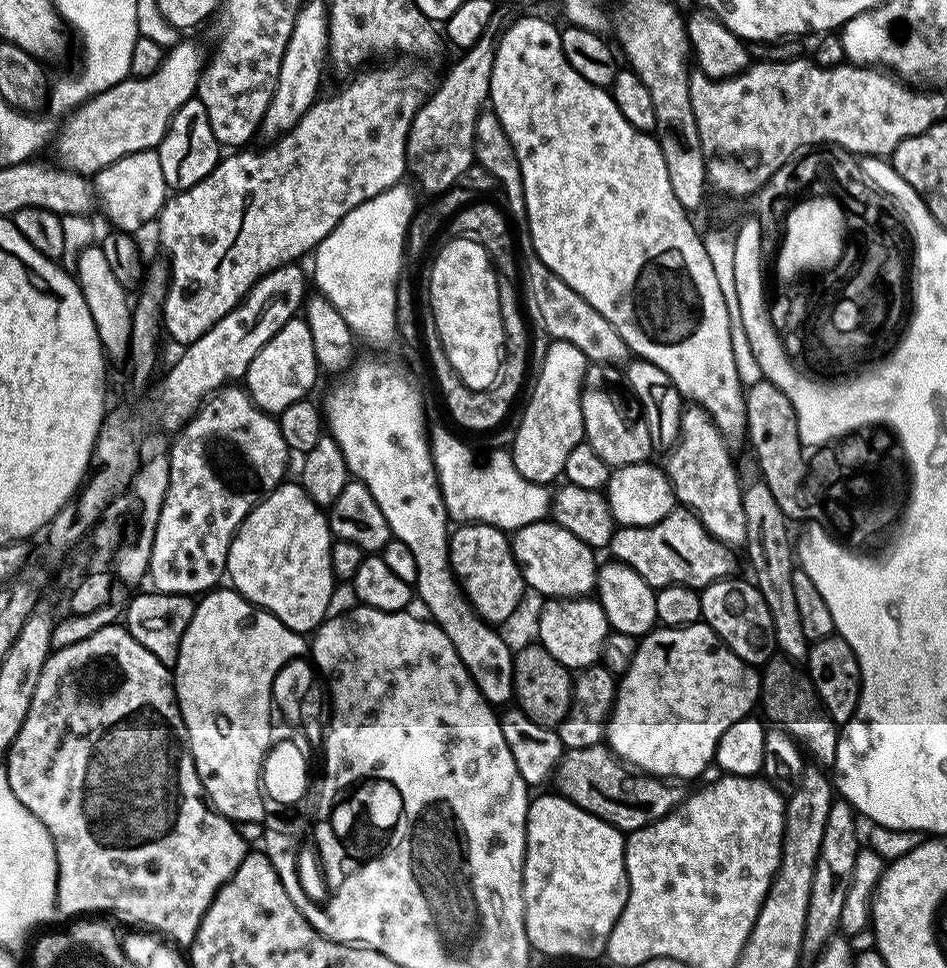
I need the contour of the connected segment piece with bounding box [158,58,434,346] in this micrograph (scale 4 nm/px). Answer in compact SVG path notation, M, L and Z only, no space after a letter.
M396 58L393 64L384 64L381 68L369 67L365 76L356 76L349 82L345 88L337 90L333 96L325 95L317 99L316 103L310 106L306 114L295 124L290 131L285 132L283 136L273 139L269 148L264 148L261 152L244 152L248 150L236 150L231 154L225 155L217 164L216 169L202 182L195 184L193 188L187 188L185 192L176 192L171 198L164 201L164 209L160 211L158 225L160 224L160 240L164 244L172 244L168 252L172 255L172 264L170 263L170 275L168 278L168 293L164 299L164 322L163 331L168 332L174 339L180 343L180 346L187 346L194 343L218 318L230 314L237 304L244 299L245 294L258 283L266 274L270 274L276 268L284 264L291 264L299 261L299 256L304 256L315 250L326 237L354 210L354 206L362 206L370 198L385 192L390 186L401 183L405 179L408 171L408 159L406 158L406 142L410 134L412 120L418 114L418 110L423 106L434 88L434 76L427 68L427 63L417 62L412 58Z

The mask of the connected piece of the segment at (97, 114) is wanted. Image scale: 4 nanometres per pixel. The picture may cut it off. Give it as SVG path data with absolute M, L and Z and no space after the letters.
M184 38L165 51L164 60L158 66L158 70L154 70L154 74L123 80L110 86L110 90L98 94L94 99L87 100L61 123L65 123L61 128L59 125L55 133L56 156L60 159L57 161L63 167L79 172L81 176L91 177L101 172L106 166L118 162L118 158L135 152L159 149L174 114L186 101L196 96L196 87L200 81L200 73L204 71L205 63L205 53L200 53L200 48L194 41Z

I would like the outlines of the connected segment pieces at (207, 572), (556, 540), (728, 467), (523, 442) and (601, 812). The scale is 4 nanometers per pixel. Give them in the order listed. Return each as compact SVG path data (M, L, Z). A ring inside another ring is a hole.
M243 386L222 388L220 391L214 393L214 395L208 397L204 405L197 410L195 416L193 416L179 432L175 433L173 440L176 441L173 442L172 448L170 447L170 451L168 452L170 486L168 487L167 498L164 500L162 514L158 518L158 526L154 534L154 546L152 547L150 562L148 563L147 579L149 581L152 580L151 587L155 589L155 591L195 597L197 594L204 594L209 590L215 589L217 585L225 579L228 566L228 551L232 545L233 538L236 537L236 532L240 528L240 523L255 510L256 505L259 504L264 497L285 483L287 476L284 475L288 472L290 453L286 446L286 438L282 438L279 419L277 419L275 415L262 411L262 409L249 398L247 388Z
M545 518L530 526L522 526L511 533L512 553L522 570L522 578L529 589L532 588L540 598L584 598L596 587L598 579L597 553L582 538L574 538L570 530L558 526L551 519Z
M699 406L685 407L684 413L680 415L680 436L676 440L676 445L667 453L666 471L668 480L672 484L672 489L676 495L677 501L683 507L702 522L702 526L706 526L706 530L714 538L721 540L723 544L727 544L729 548L736 550L747 545L746 538L746 510L742 510L742 494L740 489L740 473L737 465L732 464L732 456L728 453L729 443L726 437L716 429L716 423L710 418L710 414L706 414L706 410Z
M552 340L549 345L540 360L540 373L532 384L528 405L520 416L520 425L510 445L518 474L535 484L546 485L561 479L570 450L584 440L580 387L584 384L584 372L590 363L582 350L578 350L578 346L570 346L570 342Z
M603 743L567 749L560 763L556 765L555 784L555 791L559 795L625 834L647 824L655 824L666 813L673 812L682 799L682 793L676 789L679 787L675 783L665 782L659 776L629 771L624 761Z

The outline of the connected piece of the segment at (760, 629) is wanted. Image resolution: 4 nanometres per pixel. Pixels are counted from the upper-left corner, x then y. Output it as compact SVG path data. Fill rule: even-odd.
M747 579L715 580L707 584L700 592L702 602L703 623L710 625L718 634L718 638L742 662L753 666L762 666L774 654L776 639L774 638L774 622L770 619L770 610L766 606L766 598Z

